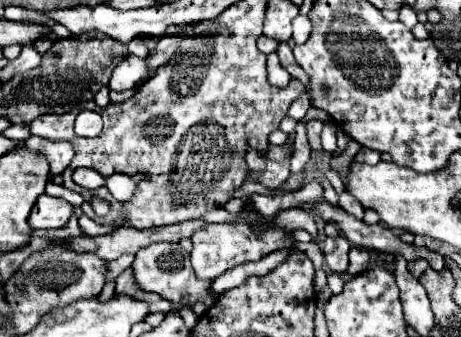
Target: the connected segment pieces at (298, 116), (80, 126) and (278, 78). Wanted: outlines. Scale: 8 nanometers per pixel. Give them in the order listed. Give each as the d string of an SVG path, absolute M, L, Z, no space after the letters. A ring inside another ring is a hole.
M303 93L303 95L299 95L299 99L295 99L295 103L291 103L287 115L293 117L295 121L301 121L305 117L305 113L307 113L309 107L311 107L311 101L307 99L307 93Z
M81 111L77 115L77 123L75 123L75 133L83 135L83 137L93 137L99 135L103 127L101 117L95 111Z
M276 53L267 56L267 73L269 83L279 88L287 87L291 79L291 75L282 67Z

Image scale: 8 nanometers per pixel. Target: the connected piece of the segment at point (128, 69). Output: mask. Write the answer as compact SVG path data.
M125 57L117 69L113 71L113 77L109 81L109 89L113 91L125 91L125 89L131 89L133 85L137 85L143 77L147 75L147 65L145 65L145 59L139 59L139 57Z

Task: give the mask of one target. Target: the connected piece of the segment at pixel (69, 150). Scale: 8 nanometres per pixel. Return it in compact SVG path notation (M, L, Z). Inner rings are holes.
M31 135L25 143L27 143L27 147L29 147L31 151L39 151L41 155L45 155L45 159L47 159L47 163L49 163L49 181L51 181L55 175L61 175L61 173L69 167L71 159L73 159L73 155L75 155L73 145L67 143L67 141L53 143L53 141L39 139L39 137Z

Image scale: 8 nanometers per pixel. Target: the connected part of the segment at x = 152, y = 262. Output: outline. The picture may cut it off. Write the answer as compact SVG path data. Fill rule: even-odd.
M153 243L145 249L141 249L135 255L133 271L135 271L135 279L139 281L139 285L145 291L159 293L161 297L165 297L167 301L171 301L175 305L193 305L197 301L201 301L207 307L211 307L211 303L215 303L215 299L219 297L217 293L213 293L211 281L195 279L195 271L191 267L189 253L179 243Z

